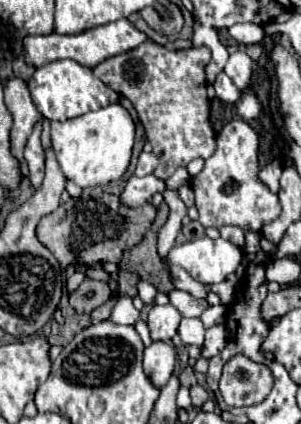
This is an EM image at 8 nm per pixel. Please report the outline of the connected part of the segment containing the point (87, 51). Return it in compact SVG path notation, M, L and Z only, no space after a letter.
M118 19L114 23L98 25L98 27L86 29L76 35L58 35L58 33L26 35L22 45L24 45L24 61L26 61L26 65L32 65L32 67L42 67L42 65L58 61L58 59L74 59L84 67L96 67L98 63L106 61L108 57L114 57L114 55L120 55L120 53L126 53L126 51L138 47L144 39L146 39L146 35L140 33L128 19Z

